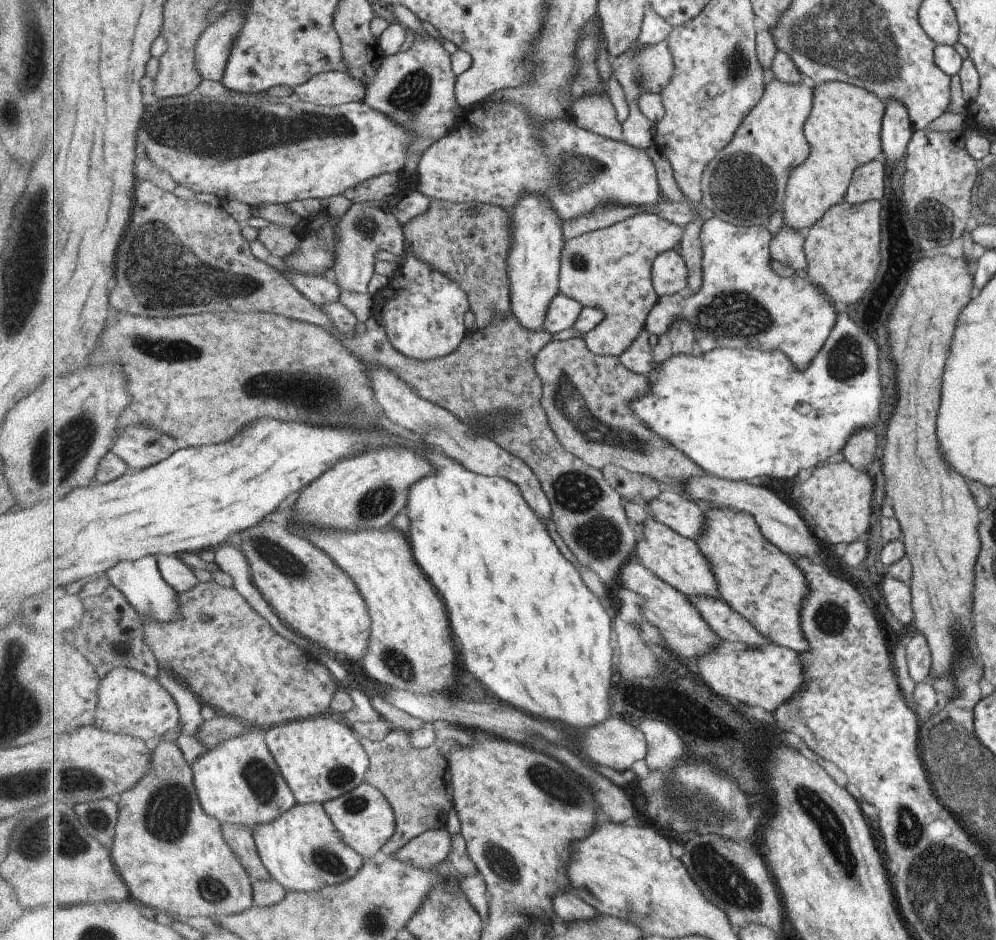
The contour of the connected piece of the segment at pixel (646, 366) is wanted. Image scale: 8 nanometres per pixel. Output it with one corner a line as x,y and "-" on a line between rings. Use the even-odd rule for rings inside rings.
646,329
643,330
620,360
632,372
651,378
656,365
654,364
654,348
649,344
649,336
650,333

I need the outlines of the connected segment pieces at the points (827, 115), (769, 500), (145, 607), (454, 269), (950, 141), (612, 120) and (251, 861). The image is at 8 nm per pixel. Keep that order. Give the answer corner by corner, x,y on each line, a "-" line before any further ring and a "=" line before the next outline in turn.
838,81
814,86
813,109
806,124
810,158
791,172
782,209
784,224
806,234
828,208
845,198
854,171
865,162
881,159
880,127
884,111
884,103
865,88
=
707,475
691,478
691,482
685,482
683,486
687,486
687,494
695,502
705,500
705,502
713,502
719,506
753,514
762,527
763,535
795,561
799,558
817,557
821,553
820,541
815,538
812,529
803,522
799,512
794,510
795,504
781,500
766,483
758,487
752,486
747,481
731,481
=
158,556
119,562
119,565
107,572
107,576
112,585
121,590
121,594
127,598
128,603
138,611
140,616
151,614
157,622
181,621
181,606
177,604
178,591
161,575
=
432,200
429,212
411,220
405,230
406,254
417,254
423,262
453,278
470,296
475,322
469,329
487,330
495,320
513,314
509,284
509,252
513,248
513,218
501,206
483,202
457,203
=
915,129
904,152
902,202
920,249
929,253
932,248
957,240
965,232
965,224
971,216
970,194
980,163
967,154
965,142
961,142
957,132
937,134
=
609,90
583,94
574,104
573,119
582,128
611,140
623,141
624,129
617,120
617,110
611,102
=
222,824
223,836
252,880
271,880
256,846
254,831
245,824

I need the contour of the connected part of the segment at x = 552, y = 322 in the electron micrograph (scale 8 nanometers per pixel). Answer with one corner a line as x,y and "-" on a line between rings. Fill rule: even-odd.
559,293
551,302
550,313
547,314
545,330
555,334
575,326
584,310
578,299
570,298
567,294

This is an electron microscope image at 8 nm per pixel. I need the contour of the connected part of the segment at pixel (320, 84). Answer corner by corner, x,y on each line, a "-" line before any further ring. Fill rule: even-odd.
345,71
319,74
306,85
295,89
295,95
317,105
335,107
365,100
365,85

